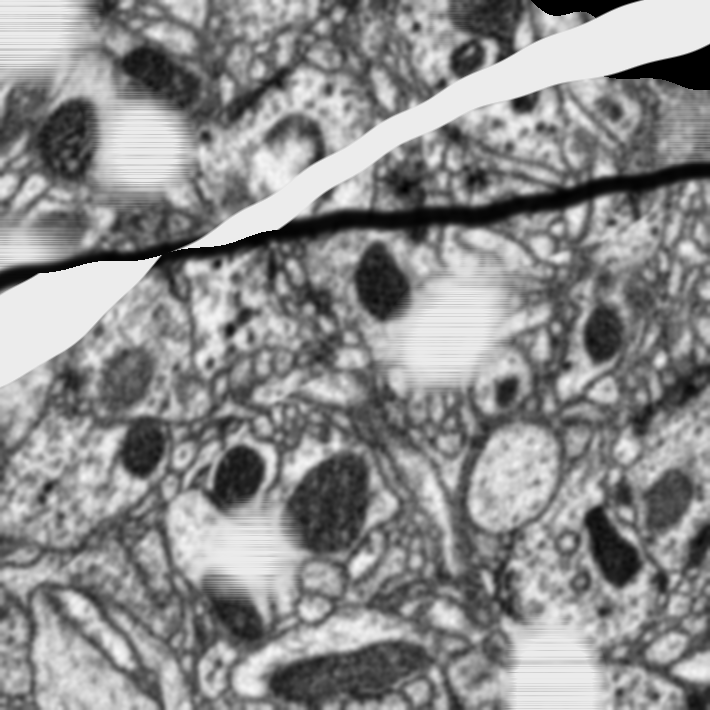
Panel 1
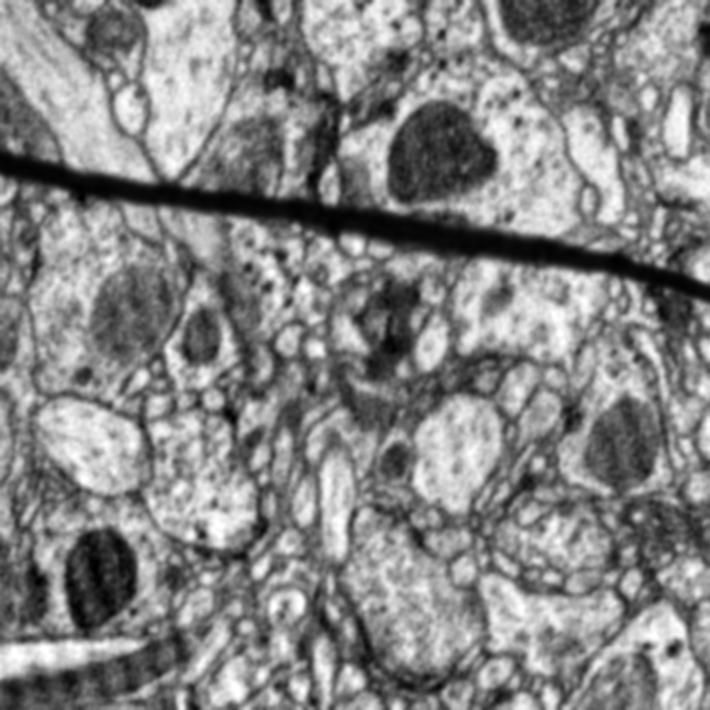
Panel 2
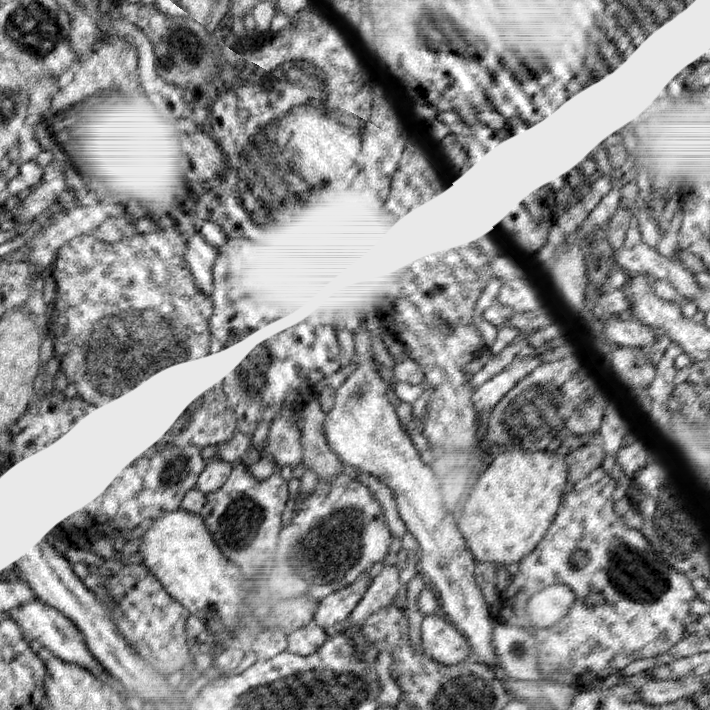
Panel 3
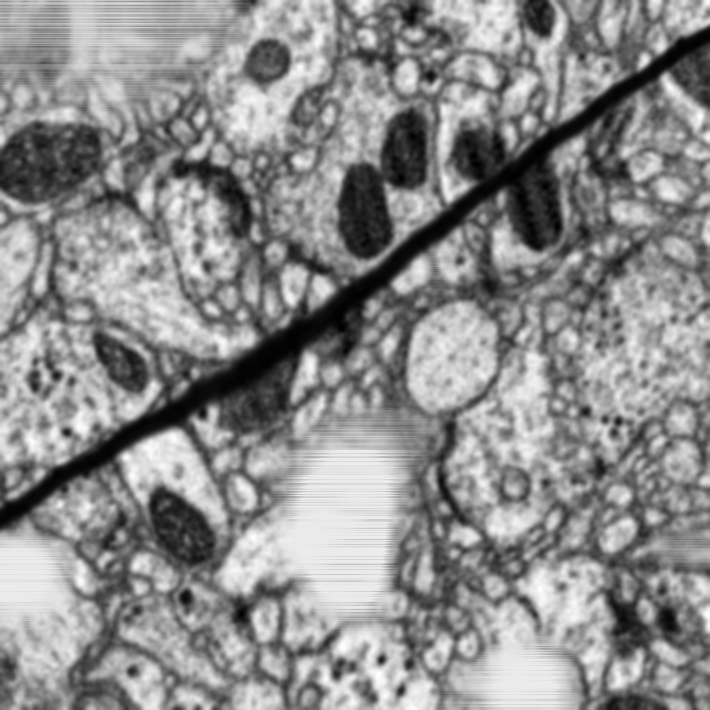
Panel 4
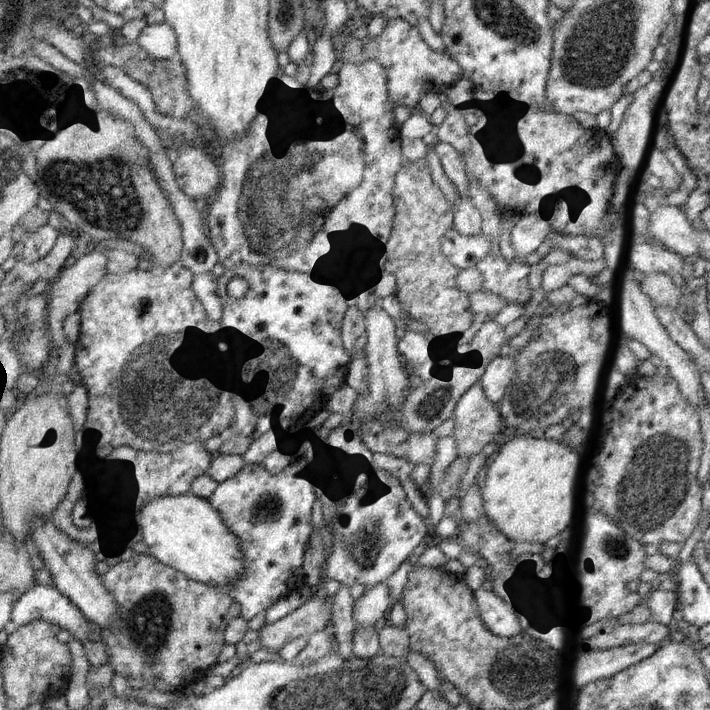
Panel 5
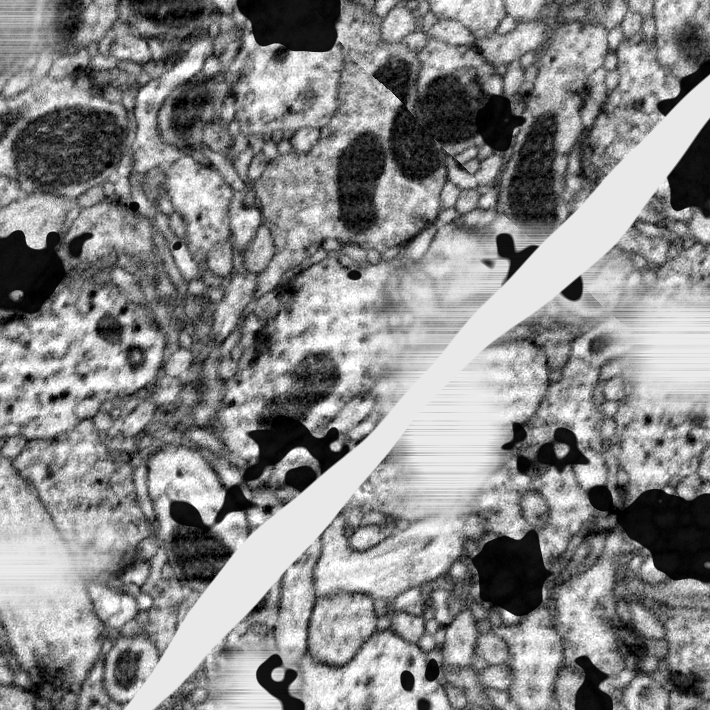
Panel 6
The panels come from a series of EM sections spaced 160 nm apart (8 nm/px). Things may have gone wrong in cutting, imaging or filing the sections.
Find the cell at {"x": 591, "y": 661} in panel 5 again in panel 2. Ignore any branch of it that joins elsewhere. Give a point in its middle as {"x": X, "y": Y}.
{"x": 497, "y": 671}

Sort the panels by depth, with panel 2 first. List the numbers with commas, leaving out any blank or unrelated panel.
2, 5, 3, 1, 4, 6

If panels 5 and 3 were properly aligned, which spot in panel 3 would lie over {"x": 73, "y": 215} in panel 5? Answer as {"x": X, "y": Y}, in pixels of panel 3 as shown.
{"x": 60, "y": 164}

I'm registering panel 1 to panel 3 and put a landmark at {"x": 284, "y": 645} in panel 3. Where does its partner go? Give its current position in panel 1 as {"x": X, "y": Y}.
{"x": 297, "y": 621}

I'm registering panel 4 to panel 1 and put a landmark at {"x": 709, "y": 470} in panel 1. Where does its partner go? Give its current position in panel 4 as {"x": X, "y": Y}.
{"x": 639, "y": 356}

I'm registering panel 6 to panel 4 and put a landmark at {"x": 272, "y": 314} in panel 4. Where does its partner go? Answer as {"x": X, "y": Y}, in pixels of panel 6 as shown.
{"x": 260, "y": 286}

